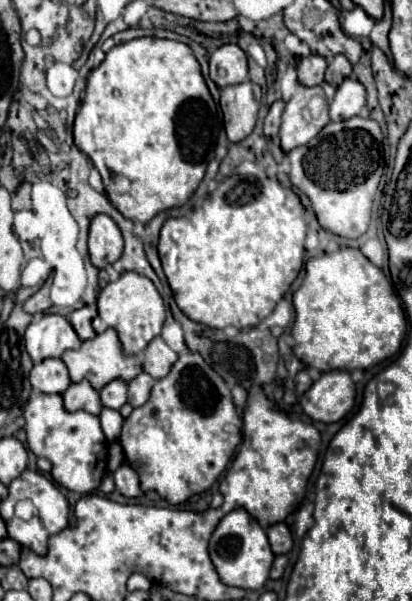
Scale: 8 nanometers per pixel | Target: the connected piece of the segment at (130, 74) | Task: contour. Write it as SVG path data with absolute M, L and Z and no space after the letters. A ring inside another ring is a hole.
M141 37L115 45L105 61L91 71L87 79L85 99L75 117L75 145L89 155L93 165L103 177L105 193L109 201L133 221L149 223L157 213L187 203L197 185L201 183L207 157L213 147L213 123L217 119L217 107L201 75L201 67L191 51L181 41ZM113 175L123 175L131 181L127 193L115 193L107 189Z

